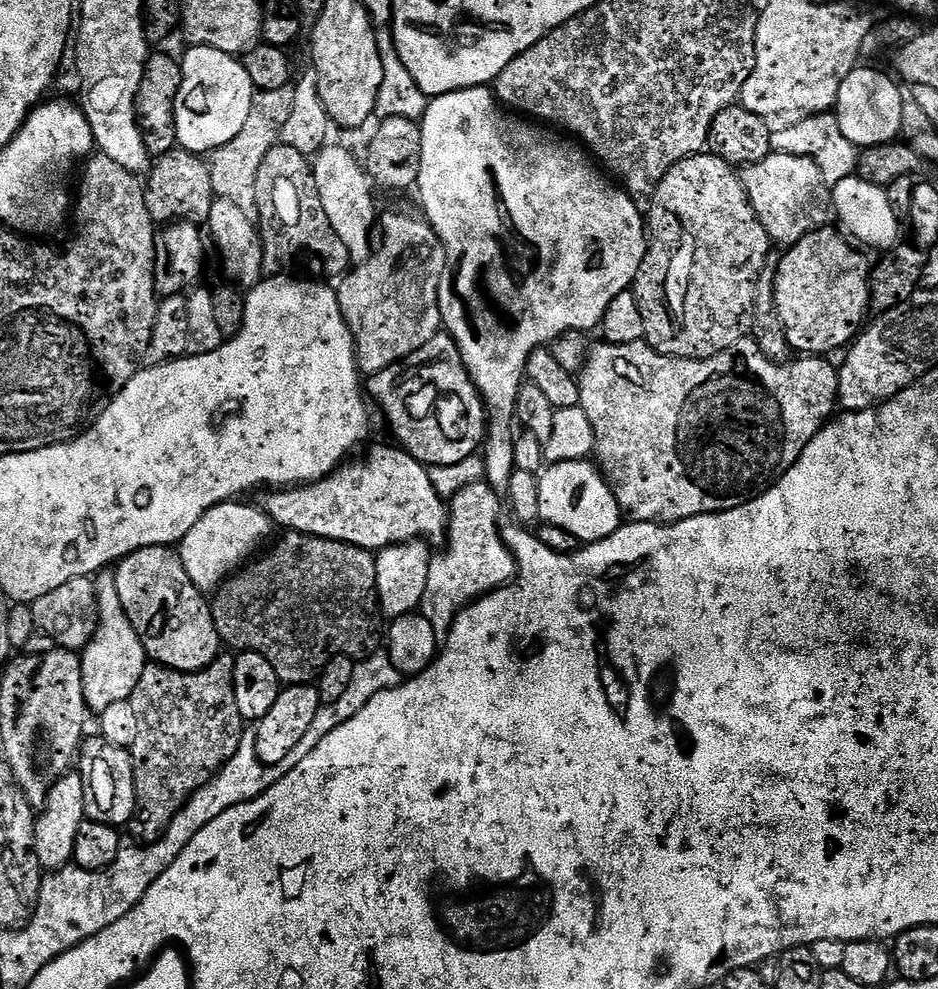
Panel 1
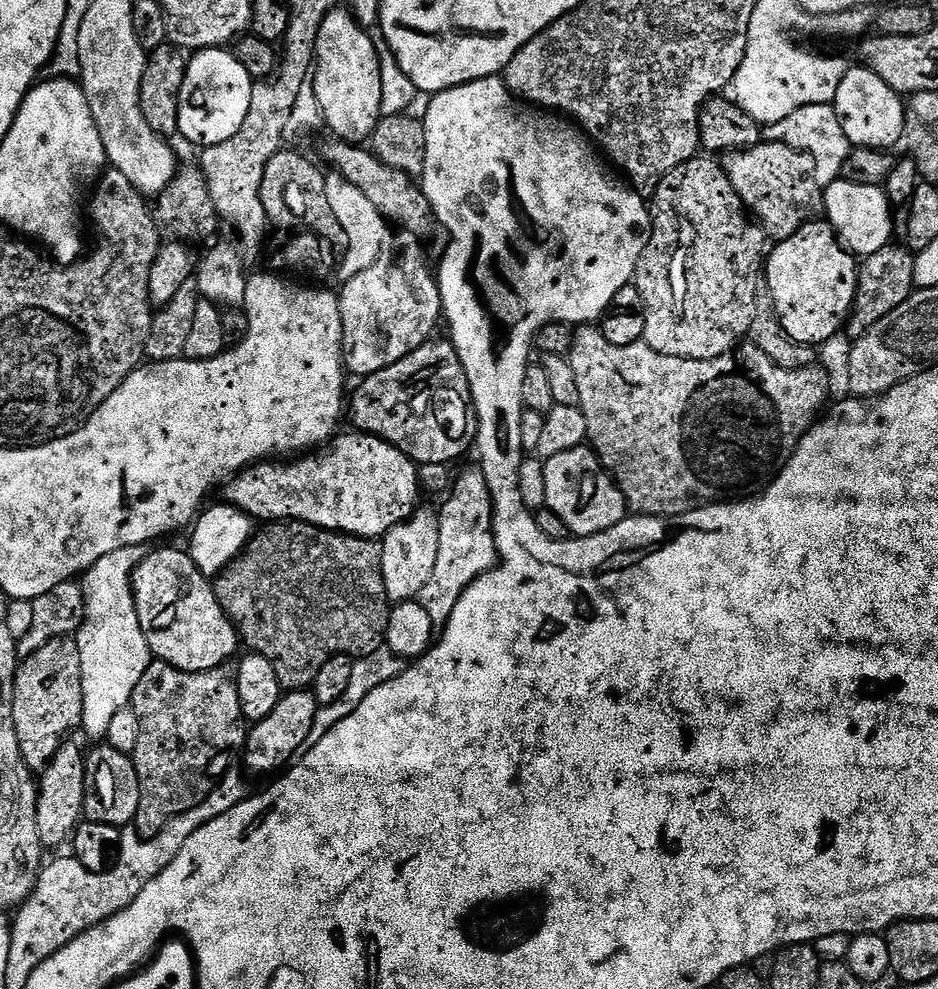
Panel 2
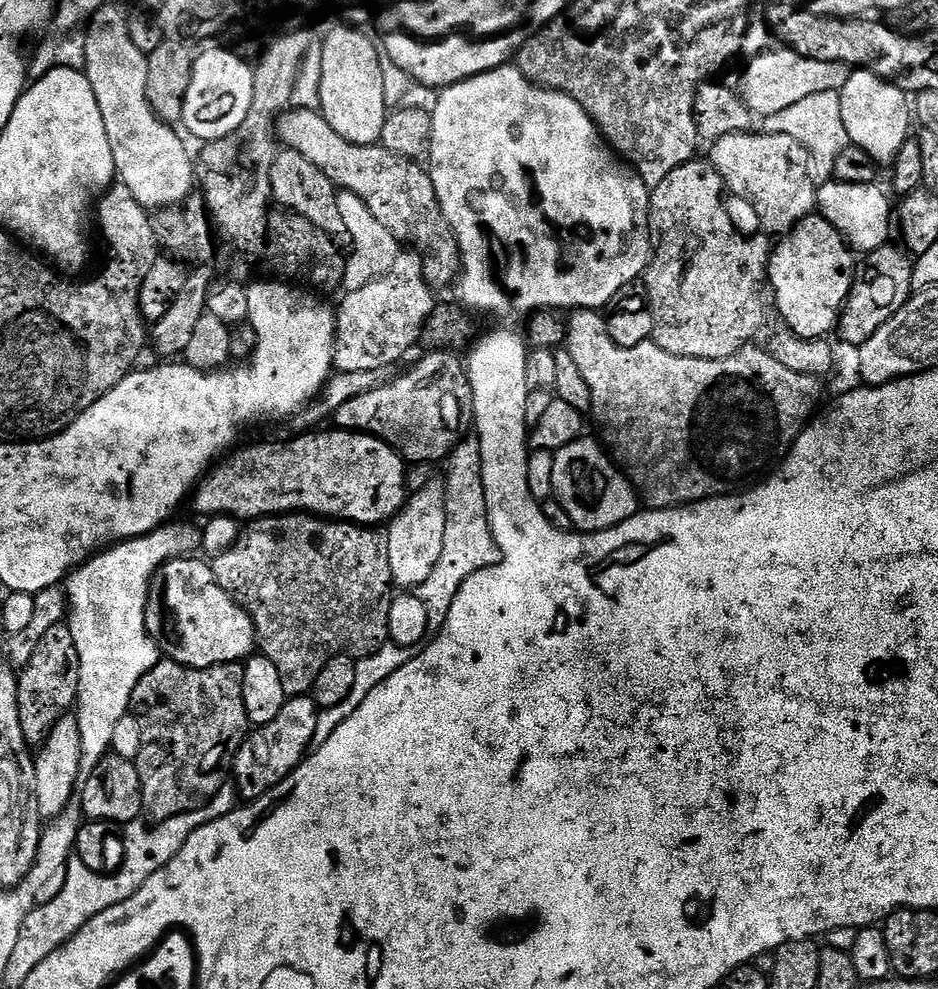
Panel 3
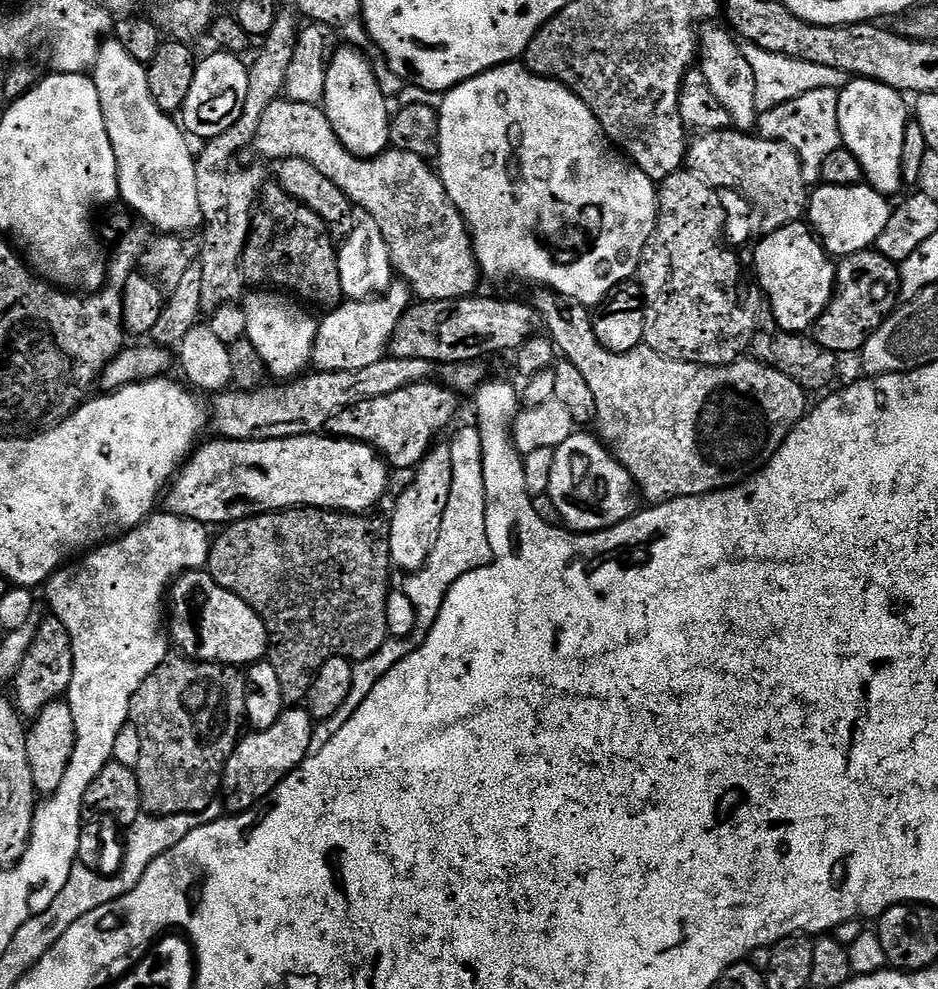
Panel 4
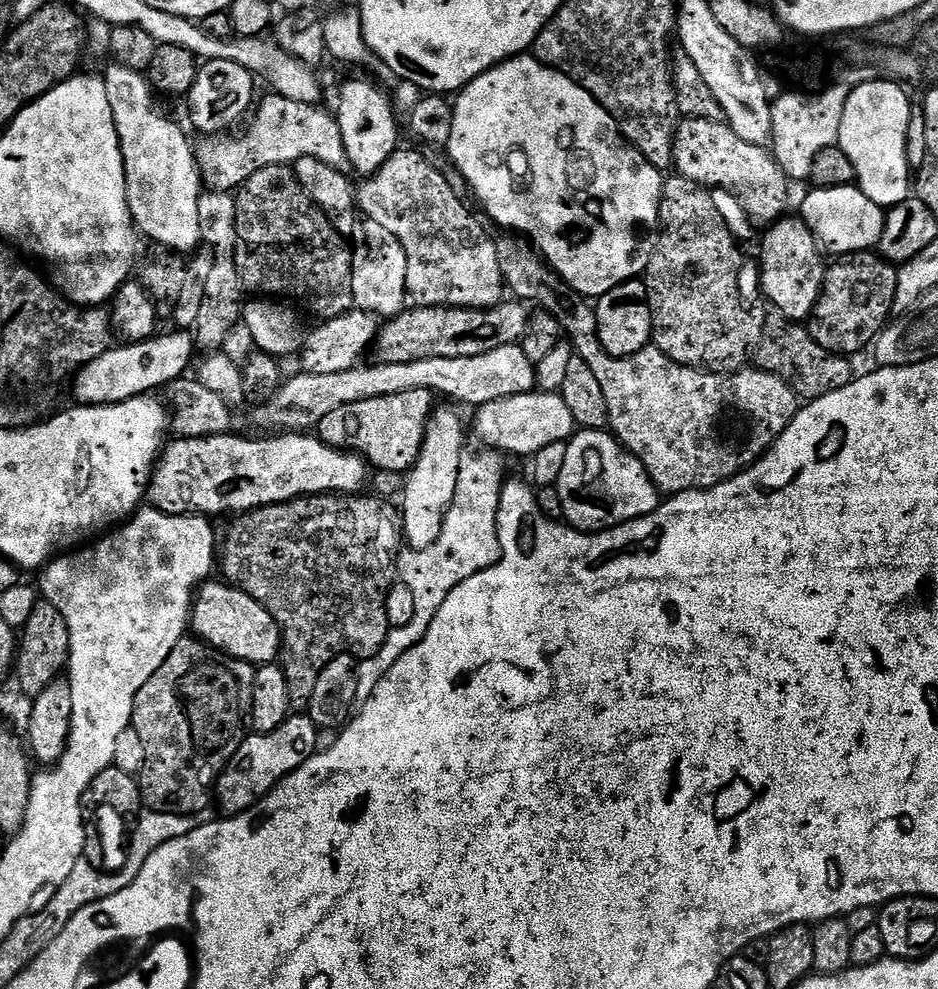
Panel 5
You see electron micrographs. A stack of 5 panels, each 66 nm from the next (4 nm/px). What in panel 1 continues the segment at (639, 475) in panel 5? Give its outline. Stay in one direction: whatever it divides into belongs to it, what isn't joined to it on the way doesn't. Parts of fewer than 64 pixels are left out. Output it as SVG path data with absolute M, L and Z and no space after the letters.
M588 460L574 462L558 462L548 464L539 473L538 502L540 503L539 519L546 524L562 526L574 538L584 544L592 544L596 540L614 534L622 523L622 513L612 493L612 487L604 478L595 463Z

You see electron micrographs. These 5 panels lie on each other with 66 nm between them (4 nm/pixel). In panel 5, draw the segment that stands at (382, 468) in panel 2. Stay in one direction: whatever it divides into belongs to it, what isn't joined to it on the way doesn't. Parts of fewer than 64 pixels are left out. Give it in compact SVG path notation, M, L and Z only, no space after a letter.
M272 434L269 440L247 440L236 435L190 436L176 438L173 444L172 441L165 443L148 482L147 503L171 516L199 514L217 518L223 512L253 512L255 508L264 508L267 504L284 504L288 500L299 500L302 496L356 494L363 489L360 488L363 484L365 487L370 476L364 457L357 456L355 452L331 448L312 434Z

